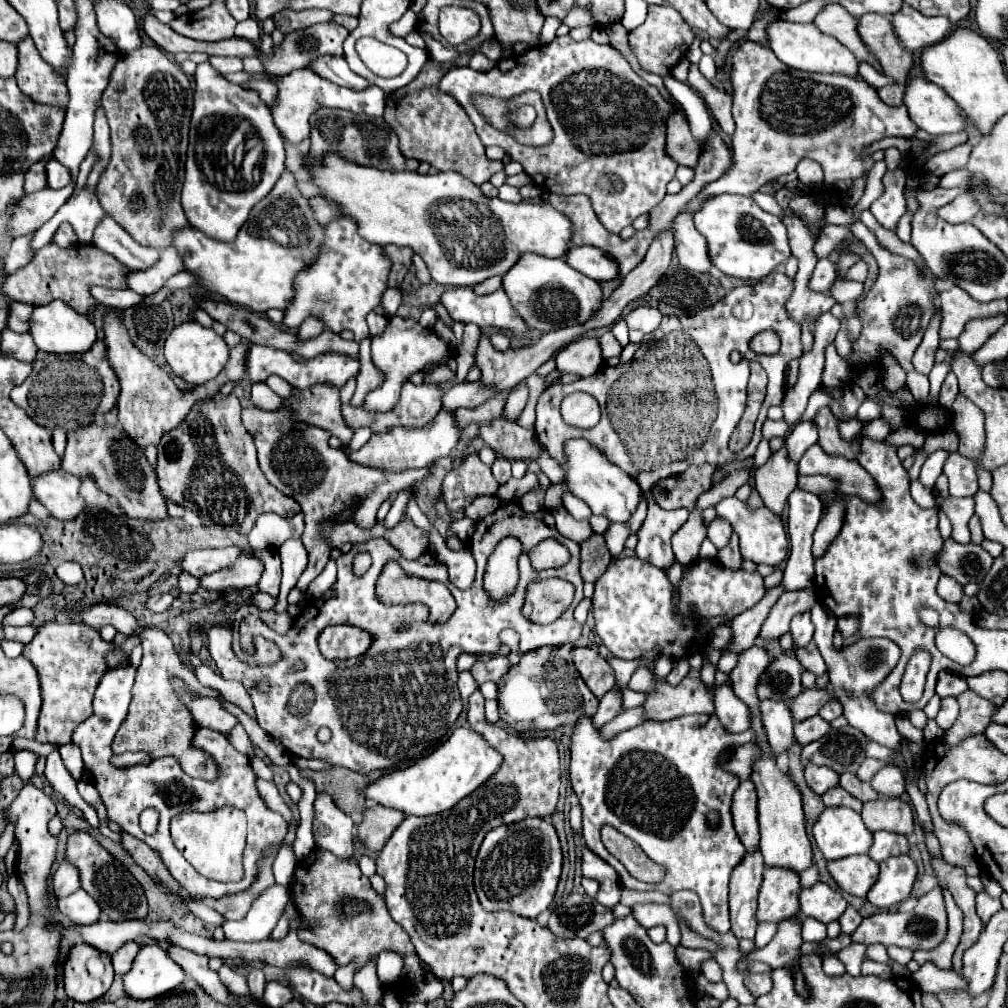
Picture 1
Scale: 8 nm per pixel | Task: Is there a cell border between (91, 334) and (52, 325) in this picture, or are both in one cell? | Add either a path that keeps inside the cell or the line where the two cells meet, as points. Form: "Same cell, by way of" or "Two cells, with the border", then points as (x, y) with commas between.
Same cell, by way of (70, 335)

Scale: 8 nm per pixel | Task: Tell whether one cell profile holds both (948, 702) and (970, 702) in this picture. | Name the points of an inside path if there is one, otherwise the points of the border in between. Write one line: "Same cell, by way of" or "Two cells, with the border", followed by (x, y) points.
Two cells, with the border (945, 731), (948, 731), (950, 729), (950, 726), (953, 726), (953, 723), (956, 723), (957, 717), (960, 713), (960, 705), (958, 704), (956, 696)

